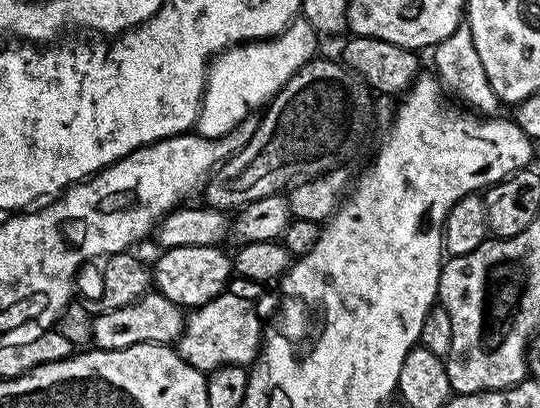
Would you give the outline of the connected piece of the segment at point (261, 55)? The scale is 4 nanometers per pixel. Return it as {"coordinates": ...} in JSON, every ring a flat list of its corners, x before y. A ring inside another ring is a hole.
{"coordinates":[[287,36,283,37,283,40,285,39,284,45,276,44,280,42,264,42,257,47,260,48,257,52,252,49,255,48,252,46,229,48,227,52,220,53,209,63,208,78,202,103,209,108,205,112,205,118,208,122,214,121,214,118,218,116,218,112,212,109,212,104,222,106,218,116,220,125,214,128,215,135,224,136,231,128,238,126,247,116,251,116,257,110,263,109,268,101,279,92,281,81,286,76,283,66,276,64,280,59,284,59,288,64,293,63,292,65,305,59,303,42,295,40,292,36],[255,60,264,67,261,72,251,72,252,63]]}

